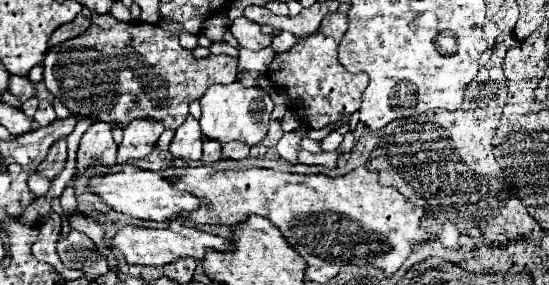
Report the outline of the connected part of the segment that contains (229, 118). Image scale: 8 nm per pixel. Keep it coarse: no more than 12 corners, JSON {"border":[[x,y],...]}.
{"border":[[210,86],[200,128],[256,146],[274,108],[262,88]]}

